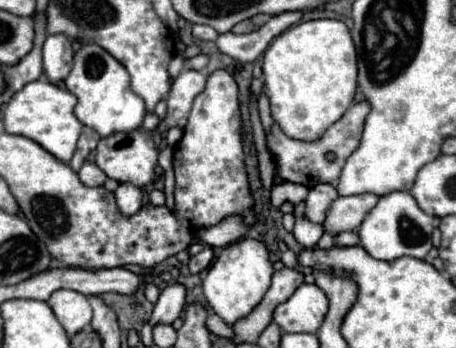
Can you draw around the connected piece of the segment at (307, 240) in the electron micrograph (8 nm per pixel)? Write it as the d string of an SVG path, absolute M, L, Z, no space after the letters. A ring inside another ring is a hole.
M304 204L294 206L294 216L296 216L296 226L294 226L294 238L304 246L304 248L314 248L324 234L324 228L320 224L310 224L306 218L302 218Z

